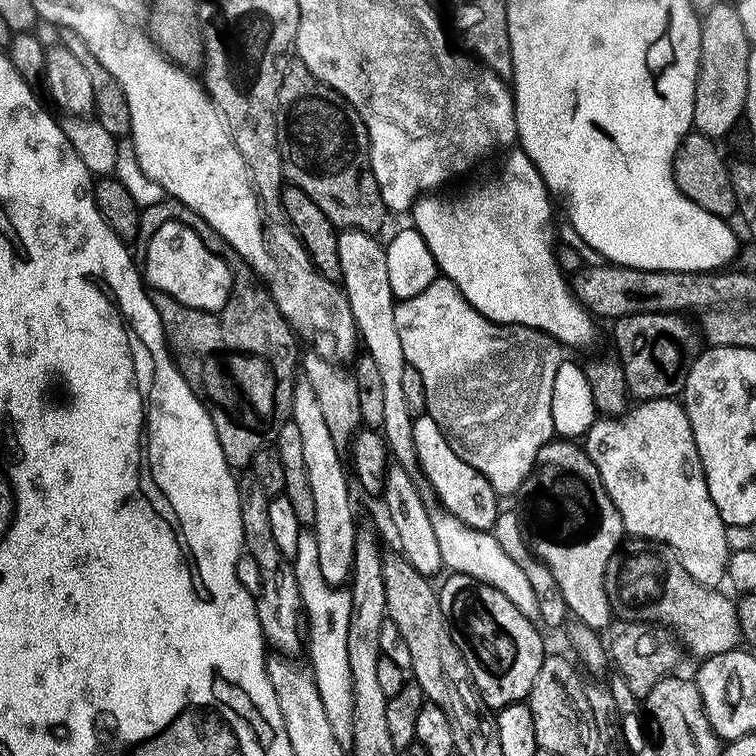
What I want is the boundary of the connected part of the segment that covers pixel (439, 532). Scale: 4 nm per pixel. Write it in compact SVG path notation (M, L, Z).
M443 510L431 513L434 535L438 540L438 547L441 550L441 562L449 573L461 572L478 578L483 584L494 586L518 606L518 610L529 618L539 617L538 598L534 598L534 590L530 590L530 582L526 574L502 546L492 537L491 531L473 528L471 525L463 524L457 516Z

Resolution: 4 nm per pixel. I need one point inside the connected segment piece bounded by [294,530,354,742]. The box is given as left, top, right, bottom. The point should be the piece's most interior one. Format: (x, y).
(328, 613)

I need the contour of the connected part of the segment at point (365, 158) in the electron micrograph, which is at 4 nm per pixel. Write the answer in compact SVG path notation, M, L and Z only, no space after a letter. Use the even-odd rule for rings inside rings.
M289 63L284 71L282 86L278 90L276 103L276 133L280 147L280 161L284 167L284 178L287 183L298 186L322 206L326 218L340 230L355 230L369 234L379 233L384 219L390 216L382 202L382 194L378 190L378 182L372 169L372 150L368 147L368 131L362 118L330 86L323 84L305 64Z

